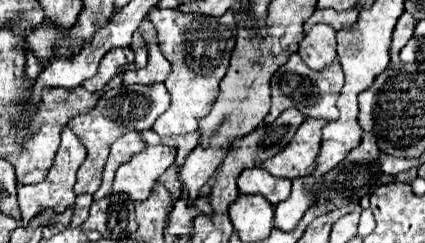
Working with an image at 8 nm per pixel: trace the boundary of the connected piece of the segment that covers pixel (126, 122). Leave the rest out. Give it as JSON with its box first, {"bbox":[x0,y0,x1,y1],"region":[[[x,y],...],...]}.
{"bbox":[67,82,169,194],"region":[[[161,82],[159,84],[147,84],[147,86],[145,84],[131,84],[131,86],[123,86],[123,88],[105,92],[105,96],[101,96],[101,100],[93,108],[93,112],[71,118],[67,122],[67,126],[73,128],[73,132],[79,136],[79,140],[87,148],[87,158],[77,172],[75,192],[77,194],[81,194],[81,192],[95,194],[99,184],[101,184],[101,172],[103,172],[103,166],[107,162],[109,146],[113,144],[113,140],[117,140],[117,136],[123,136],[125,132],[131,132],[131,130],[151,128],[153,122],[167,108],[169,108],[169,92],[165,90],[165,84],[161,84]]]}

